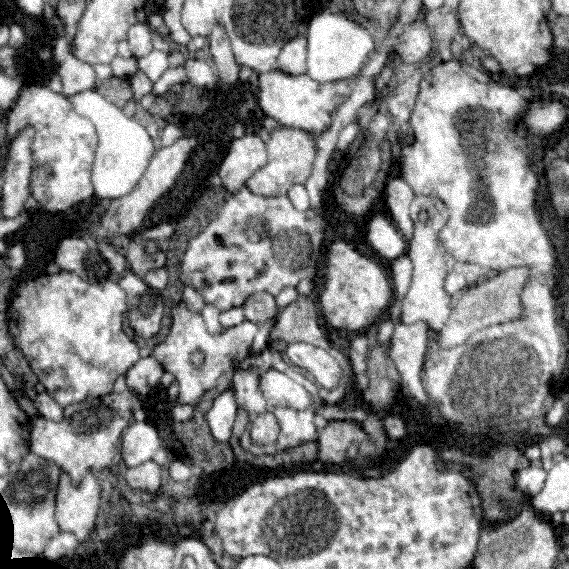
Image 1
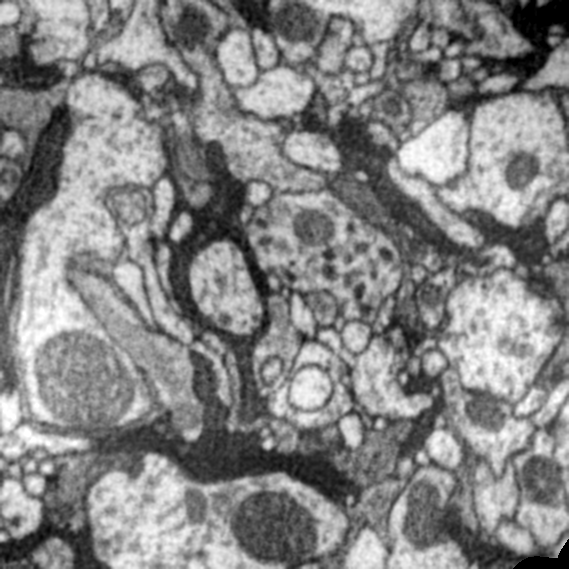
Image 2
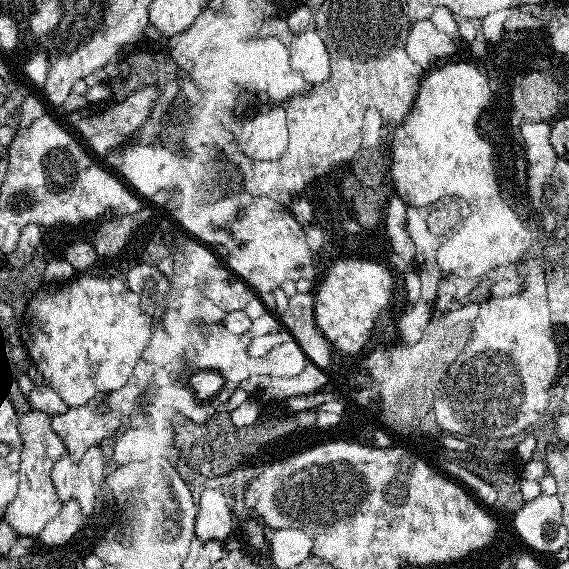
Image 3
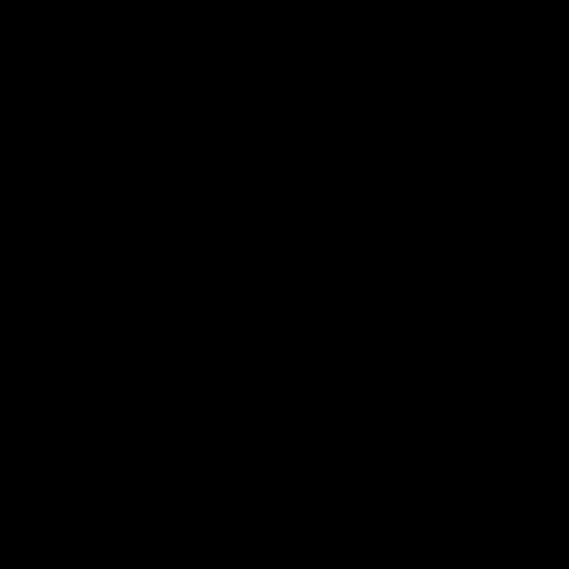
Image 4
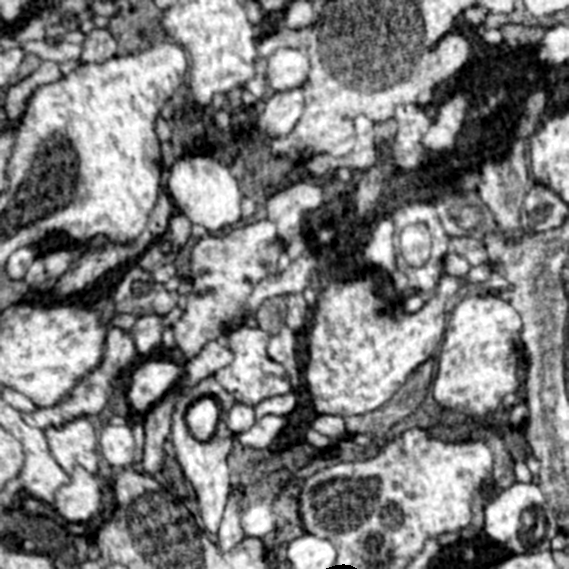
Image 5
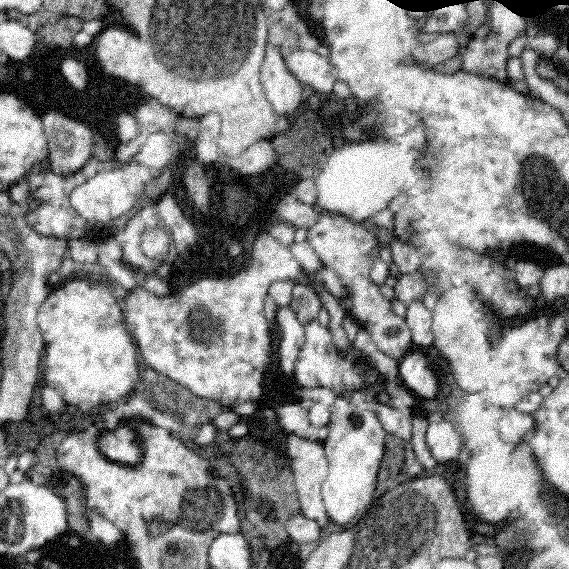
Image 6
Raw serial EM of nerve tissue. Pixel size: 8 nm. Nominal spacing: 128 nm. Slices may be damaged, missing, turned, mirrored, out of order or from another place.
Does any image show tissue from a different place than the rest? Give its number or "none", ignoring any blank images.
none

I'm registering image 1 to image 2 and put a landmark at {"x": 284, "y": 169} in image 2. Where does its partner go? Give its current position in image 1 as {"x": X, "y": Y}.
{"x": 278, "y": 170}

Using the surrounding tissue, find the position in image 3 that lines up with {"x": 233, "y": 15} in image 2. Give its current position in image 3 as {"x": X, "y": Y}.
{"x": 324, "y": 4}

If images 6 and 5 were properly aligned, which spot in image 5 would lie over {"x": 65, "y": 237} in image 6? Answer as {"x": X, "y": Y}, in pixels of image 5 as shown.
{"x": 504, "y": 253}

